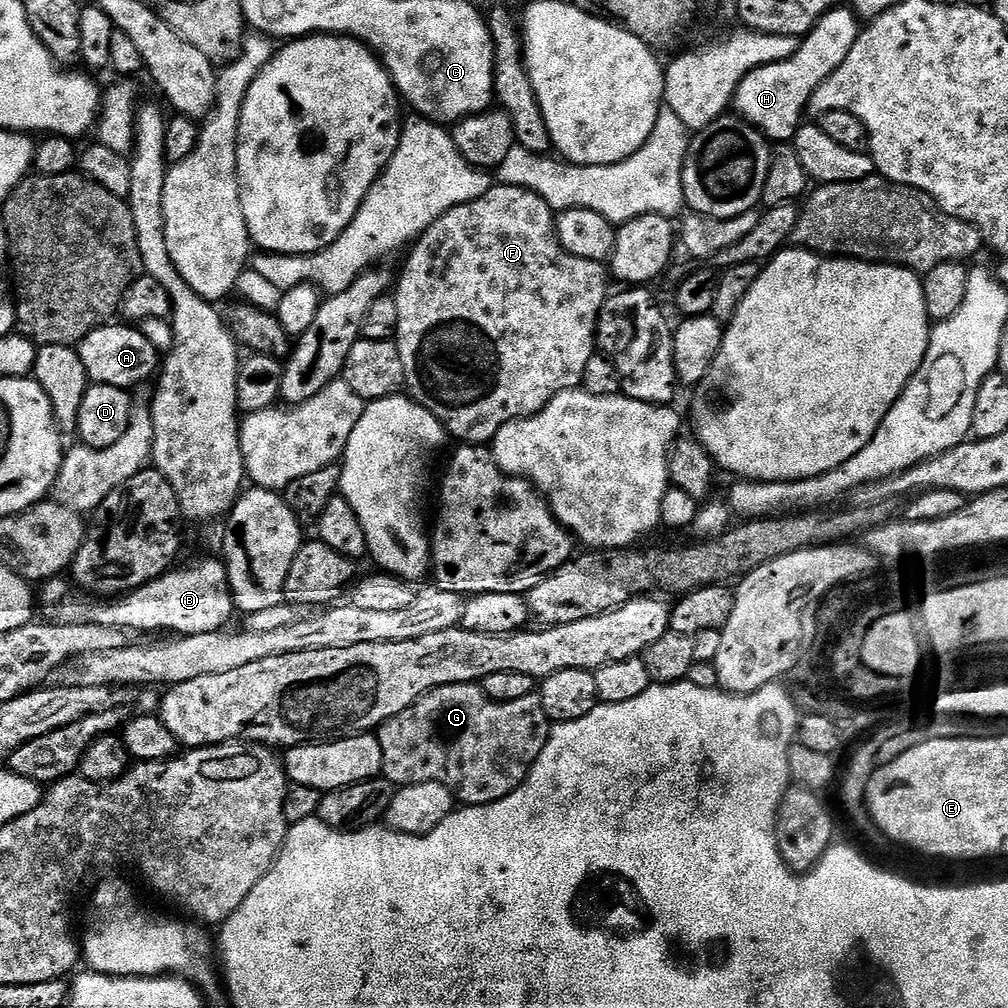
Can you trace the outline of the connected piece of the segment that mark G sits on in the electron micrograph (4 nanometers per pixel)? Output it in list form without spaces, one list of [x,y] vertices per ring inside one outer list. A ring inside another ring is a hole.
[[[479,683],[447,684],[431,688],[426,695],[418,697],[402,714],[394,714],[378,729],[382,746],[382,776],[394,785],[438,782],[452,791],[461,805],[493,804],[506,798],[534,766],[538,754],[546,746],[550,735],[550,721],[546,710],[542,710],[539,695],[514,698],[500,704],[491,700]]]

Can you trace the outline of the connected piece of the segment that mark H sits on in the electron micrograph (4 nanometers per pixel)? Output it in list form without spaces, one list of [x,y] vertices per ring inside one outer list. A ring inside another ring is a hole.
[[[841,6],[828,12],[799,41],[799,48],[792,57],[776,64],[762,65],[742,78],[735,94],[735,111],[759,128],[769,141],[795,141],[814,90],[818,90],[820,83],[846,62],[846,54],[850,54],[854,42],[860,37],[861,27],[861,21],[851,7]]]

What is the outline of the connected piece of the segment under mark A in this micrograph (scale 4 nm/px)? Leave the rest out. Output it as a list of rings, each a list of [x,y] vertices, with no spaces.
[[[128,322],[116,323],[101,324],[99,328],[86,334],[86,338],[80,340],[78,351],[92,384],[132,390],[135,389],[135,384],[150,379],[152,375],[153,379],[157,375],[162,364],[162,352],[150,338],[146,338],[146,334],[140,332],[139,327]]]

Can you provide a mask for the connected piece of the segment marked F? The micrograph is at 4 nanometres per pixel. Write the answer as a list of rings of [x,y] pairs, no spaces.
[[[494,186],[486,194],[482,194],[482,198],[446,210],[446,214],[434,221],[420,235],[420,239],[411,245],[408,254],[408,261],[405,262],[400,276],[398,272],[398,279],[394,284],[394,295],[398,302],[398,326],[394,339],[398,354],[402,354],[404,382],[412,399],[434,413],[455,439],[457,436],[457,441],[487,445],[496,437],[498,430],[506,426],[506,422],[519,420],[521,416],[533,416],[546,407],[559,392],[583,385],[586,362],[590,362],[590,358],[598,352],[596,324],[600,321],[604,301],[610,295],[610,276],[601,261],[578,258],[562,247],[556,233],[554,209],[541,196],[519,186]]]

